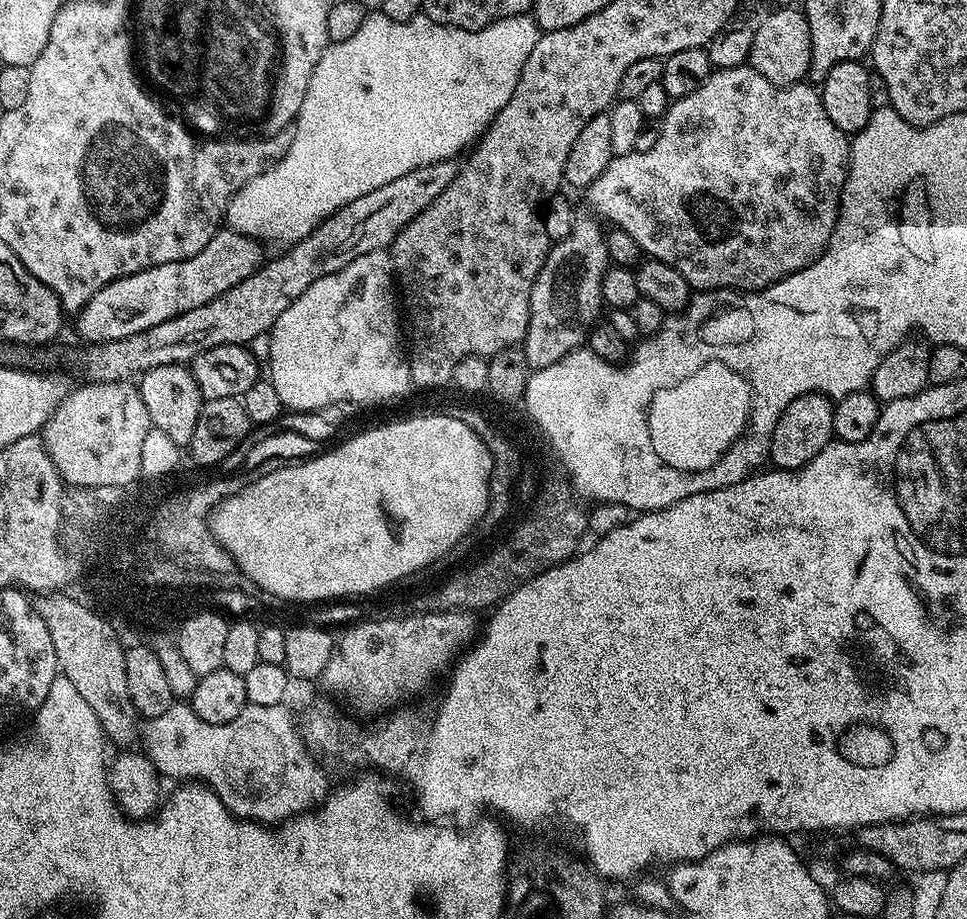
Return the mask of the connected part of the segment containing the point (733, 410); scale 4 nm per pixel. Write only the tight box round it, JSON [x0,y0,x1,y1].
[652,364,748,472]

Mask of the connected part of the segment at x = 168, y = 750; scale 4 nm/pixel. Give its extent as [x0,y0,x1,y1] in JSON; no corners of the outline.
[142,702,330,826]

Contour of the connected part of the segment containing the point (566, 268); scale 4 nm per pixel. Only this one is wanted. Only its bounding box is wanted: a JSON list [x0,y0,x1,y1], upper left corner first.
[522,219,610,369]

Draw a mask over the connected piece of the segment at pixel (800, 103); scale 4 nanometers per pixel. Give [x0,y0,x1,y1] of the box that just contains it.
[586,66,849,292]

